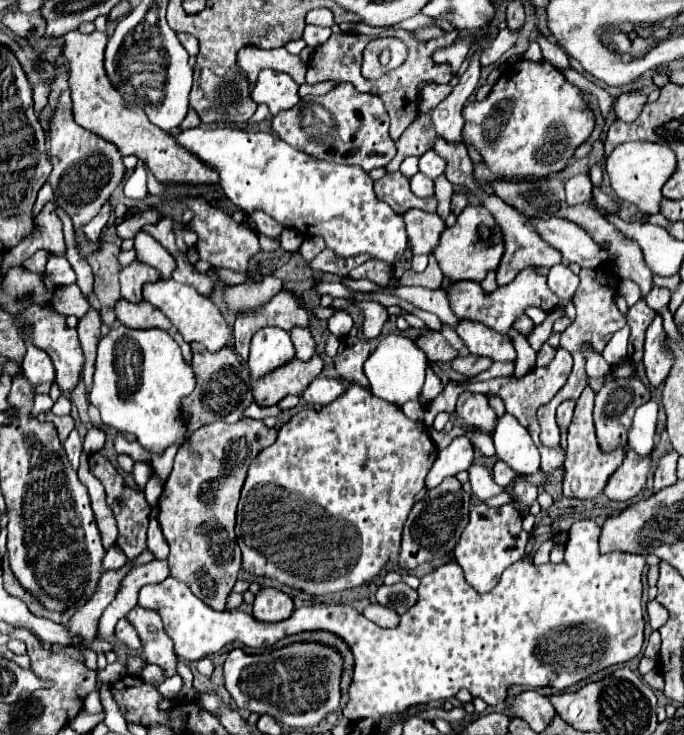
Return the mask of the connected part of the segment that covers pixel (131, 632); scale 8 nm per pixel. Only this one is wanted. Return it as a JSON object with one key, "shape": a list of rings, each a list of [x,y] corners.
{"shape":[[[128,619],[118,621],[114,635],[116,635],[116,637],[124,643],[124,645],[128,645],[130,649],[140,649],[140,639],[138,639],[138,633],[136,633],[136,629],[130,625],[130,621],[128,621]]]}

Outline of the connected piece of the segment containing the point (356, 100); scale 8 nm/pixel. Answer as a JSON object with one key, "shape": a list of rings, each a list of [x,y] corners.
{"shape":[[[338,83],[326,95],[306,95],[294,109],[282,111],[272,119],[272,131],[292,145],[322,161],[360,165],[364,171],[386,167],[396,155],[396,143],[388,135],[390,117],[376,95],[358,93],[350,83]]]}

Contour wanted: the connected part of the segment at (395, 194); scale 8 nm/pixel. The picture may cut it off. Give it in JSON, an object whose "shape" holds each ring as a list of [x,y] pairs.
{"shape":[[[396,171],[396,173],[386,173],[382,179],[374,181],[374,193],[378,199],[386,201],[396,213],[404,213],[412,207],[424,209],[424,211],[436,211],[436,199],[420,199],[410,191],[408,179]]]}

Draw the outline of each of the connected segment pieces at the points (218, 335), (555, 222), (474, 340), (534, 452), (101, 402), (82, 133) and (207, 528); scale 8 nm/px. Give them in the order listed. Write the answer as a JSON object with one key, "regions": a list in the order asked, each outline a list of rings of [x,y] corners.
{"regions":[[[[160,279],[154,283],[146,283],[142,287],[142,297],[170,319],[170,323],[182,333],[184,341],[188,341],[188,343],[198,341],[208,351],[216,351],[228,343],[230,329],[228,329],[222,313],[206,295],[200,295],[194,287],[178,283],[174,279]]],[[[528,217],[528,223],[538,231],[538,235],[548,241],[548,245],[556,247],[564,259],[570,263],[578,263],[580,267],[598,267],[608,261],[608,253],[602,251],[594,239],[572,221],[550,217],[546,221],[538,221],[538,217]]],[[[460,319],[454,327],[458,337],[464,341],[472,355],[484,355],[492,361],[514,361],[516,351],[510,339],[504,339],[496,331],[488,329],[480,321],[466,321]]],[[[504,413],[492,435],[496,455],[518,473],[536,473],[540,469],[540,453],[530,433],[510,415]]],[[[120,325],[110,329],[106,337],[98,343],[98,359],[94,371],[94,383],[90,389],[90,403],[98,407],[102,423],[116,429],[118,433],[128,433],[138,439],[138,443],[150,453],[164,453],[170,445],[188,441],[188,415],[182,411],[182,399],[194,389],[194,369],[184,361],[178,343],[162,329],[130,329]]],[[[68,89],[60,93],[58,105],[50,119],[50,161],[54,169],[48,177],[48,183],[54,189],[56,203],[72,217],[74,229],[82,229],[100,211],[100,207],[104,205],[106,199],[110,199],[112,191],[118,187],[124,175],[122,155],[118,147],[82,129],[74,121]]],[[[248,417],[232,425],[214,421],[196,429],[190,435],[188,447],[178,449],[174,469],[158,501],[158,523],[170,545],[170,577],[184,581],[196,597],[216,611],[224,609],[242,563],[234,525],[246,471],[256,455],[274,441],[276,429],[266,427],[260,419]]]]}

